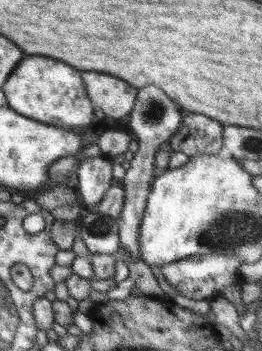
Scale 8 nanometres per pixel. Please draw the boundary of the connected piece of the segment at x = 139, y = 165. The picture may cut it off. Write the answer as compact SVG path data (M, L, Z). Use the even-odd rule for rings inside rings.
M156 86L139 88L133 109L130 112L130 120L128 120L128 126L136 136L139 148L134 154L134 159L131 161L126 176L122 180L126 200L118 219L120 245L125 248L127 255L133 259L141 260L138 242L139 226L143 219L144 210L146 210L151 183L156 178L154 166L156 154L160 151L160 146L178 131L184 114L185 112L174 104L174 101L166 96L160 88L156 88Z

